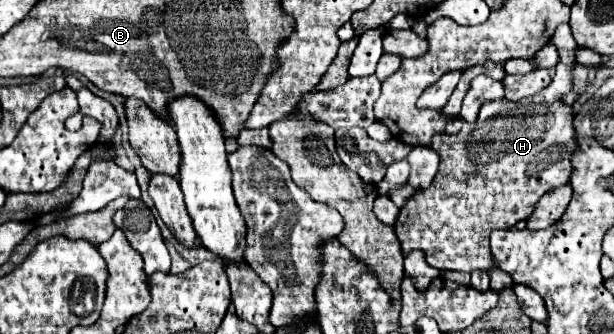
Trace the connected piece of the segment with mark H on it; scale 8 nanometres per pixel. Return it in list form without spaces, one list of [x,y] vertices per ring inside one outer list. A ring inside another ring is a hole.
[[[567,22],[559,24],[553,38],[551,38],[559,50],[559,64],[553,78],[553,84],[549,90],[553,90],[551,96],[545,98],[545,94],[539,94],[539,106],[547,106],[545,114],[539,116],[493,116],[489,112],[489,118],[477,118],[477,122],[467,124],[463,122],[463,128],[457,134],[435,134],[431,148],[439,154],[439,172],[433,178],[431,186],[427,190],[415,192],[407,204],[401,208],[397,222],[395,222],[395,234],[401,242],[401,252],[407,256],[413,250],[421,250],[425,254],[425,262],[437,270],[457,270],[457,272],[473,272],[473,270],[489,270],[491,276],[491,290],[499,292],[507,286],[511,286],[509,274],[503,270],[491,272],[491,256],[489,256],[489,234],[495,228],[513,228],[519,220],[527,220],[535,204],[543,194],[549,190],[563,186],[571,178],[571,154],[575,144],[575,130],[573,130],[573,116],[571,106],[565,106],[561,102],[561,96],[571,90],[571,76],[573,70],[569,66],[575,66],[575,48],[577,42],[571,34],[571,26]]]

